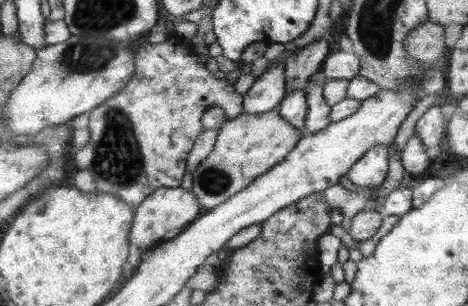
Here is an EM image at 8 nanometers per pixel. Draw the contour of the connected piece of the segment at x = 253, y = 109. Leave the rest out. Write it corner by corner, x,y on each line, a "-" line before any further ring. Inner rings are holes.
275,61
266,72
260,74
243,95
244,112
260,114
277,109
288,89
285,84
284,61

